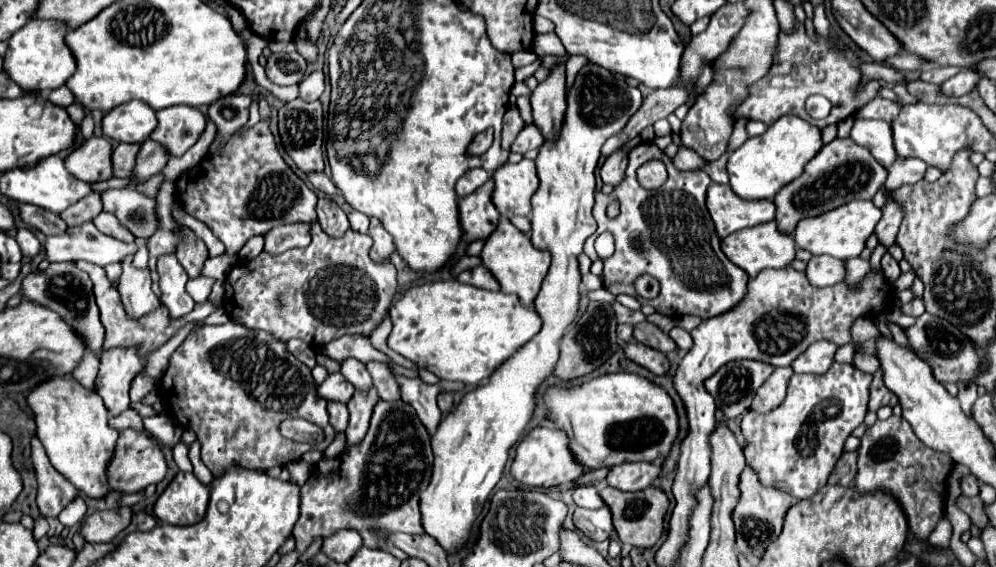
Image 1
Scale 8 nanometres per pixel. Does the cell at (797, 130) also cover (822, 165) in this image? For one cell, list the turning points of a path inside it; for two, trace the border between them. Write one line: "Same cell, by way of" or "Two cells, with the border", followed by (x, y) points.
Two cells, with the border (772, 199), (782, 187), (786, 187), (788, 183), (791, 183), (791, 180), (798, 179), (802, 175), (807, 162), (818, 155), (824, 144)

